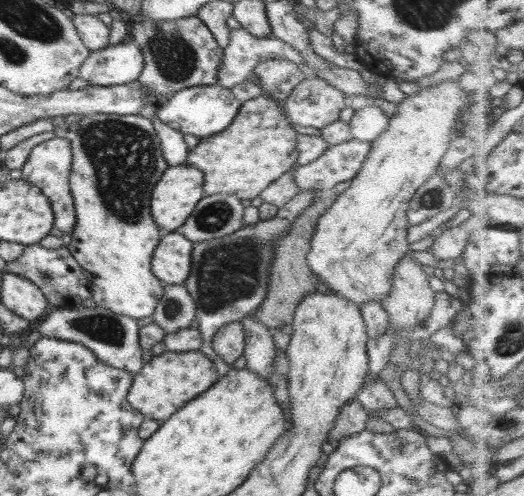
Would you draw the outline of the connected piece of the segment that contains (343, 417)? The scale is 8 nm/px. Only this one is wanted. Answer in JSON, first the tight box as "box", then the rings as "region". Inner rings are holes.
{"box":[323,398,369,454],"region":[[[357,398],[342,406],[333,422],[323,452],[330,454],[335,449],[335,442],[339,438],[349,437],[358,431],[363,431],[369,421],[368,412],[360,405]]]}

